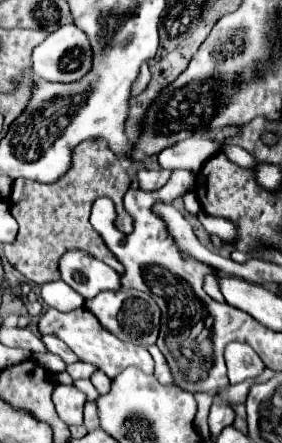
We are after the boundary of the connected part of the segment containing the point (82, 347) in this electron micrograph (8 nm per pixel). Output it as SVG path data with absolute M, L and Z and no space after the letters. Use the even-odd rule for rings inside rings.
M79 307L75 311L69 313L61 313L57 309L49 309L47 313L41 315L39 319L39 333L41 335L55 335L59 337L63 343L67 343L81 361L95 365L97 369L101 369L105 375L115 377L117 373L125 371L127 367L135 365L139 367L143 373L151 375L153 373L153 357L151 353L141 347L141 345L133 345L133 343L125 343L121 339L117 339L115 335L111 335L101 323L99 319L85 307Z

